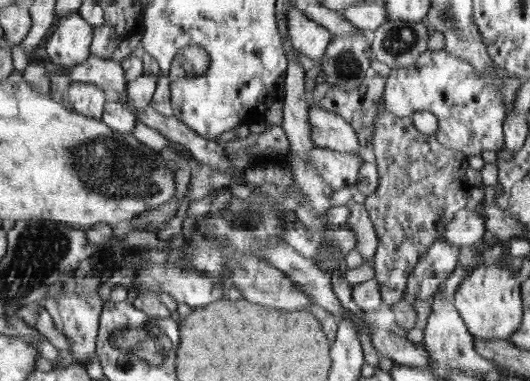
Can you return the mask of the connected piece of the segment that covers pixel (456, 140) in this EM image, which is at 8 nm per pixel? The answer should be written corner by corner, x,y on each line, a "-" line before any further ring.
427,50
419,57
419,60
411,66
392,69
385,85
384,105
399,120
410,120
417,111
432,111
438,117
438,142
448,148
467,154
479,155
484,151
499,152
504,147
504,120
505,109
503,93
503,81
514,78
503,67
494,65
495,71
489,72
489,77
481,77
474,66
461,57
456,57
448,50

